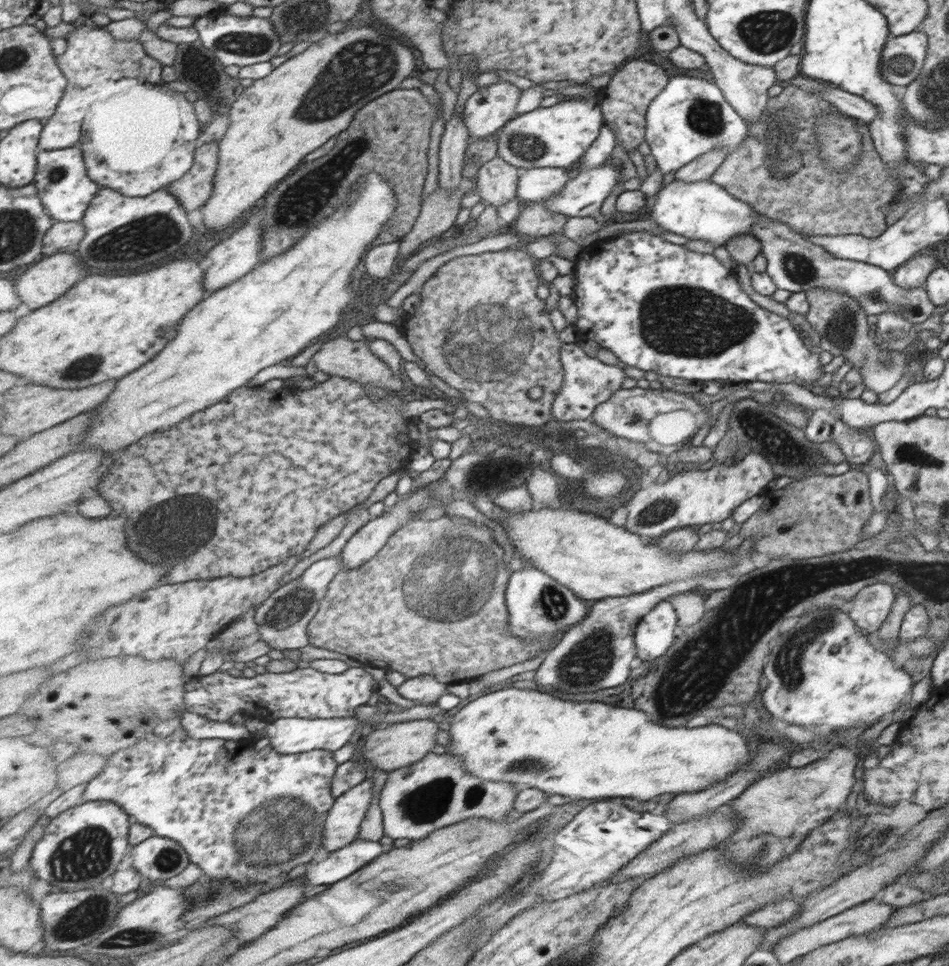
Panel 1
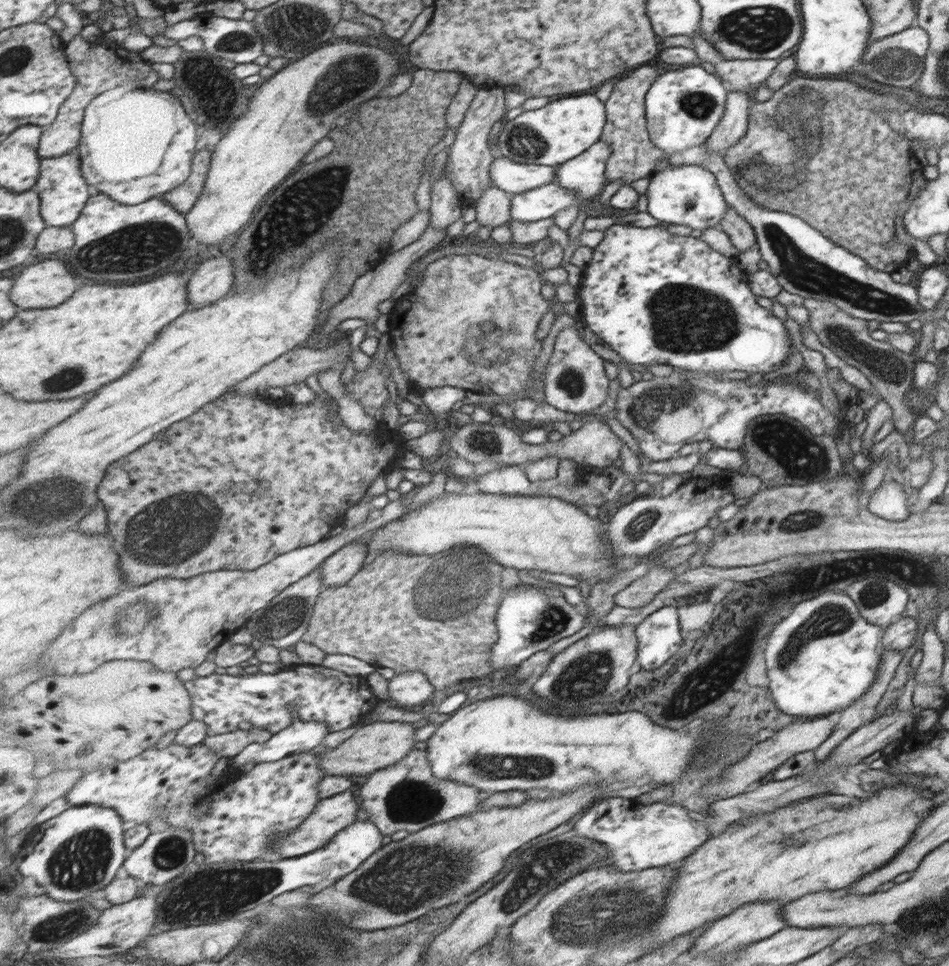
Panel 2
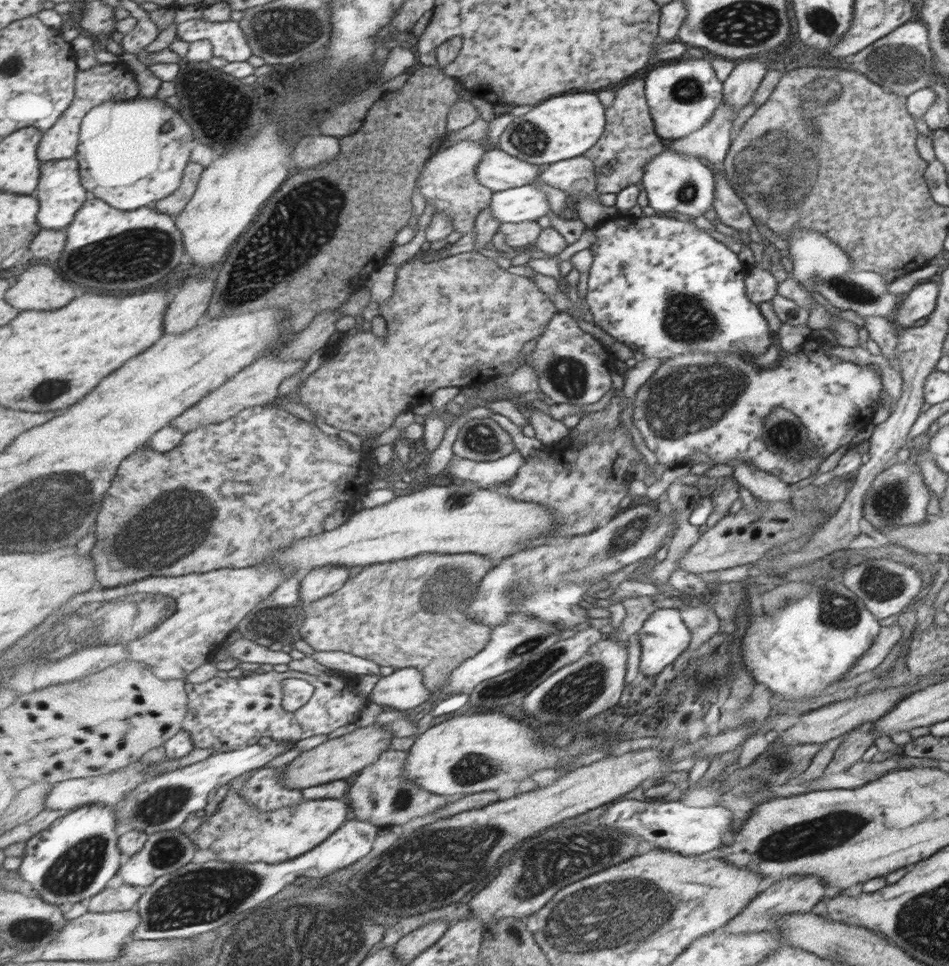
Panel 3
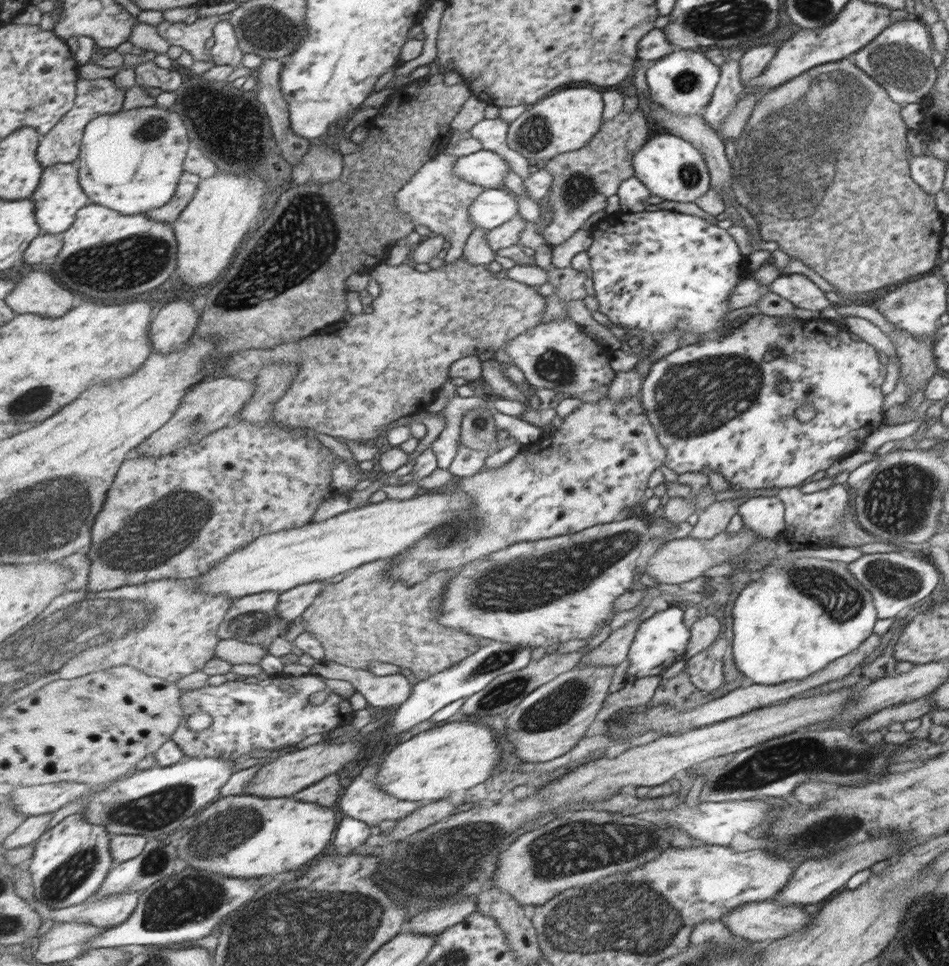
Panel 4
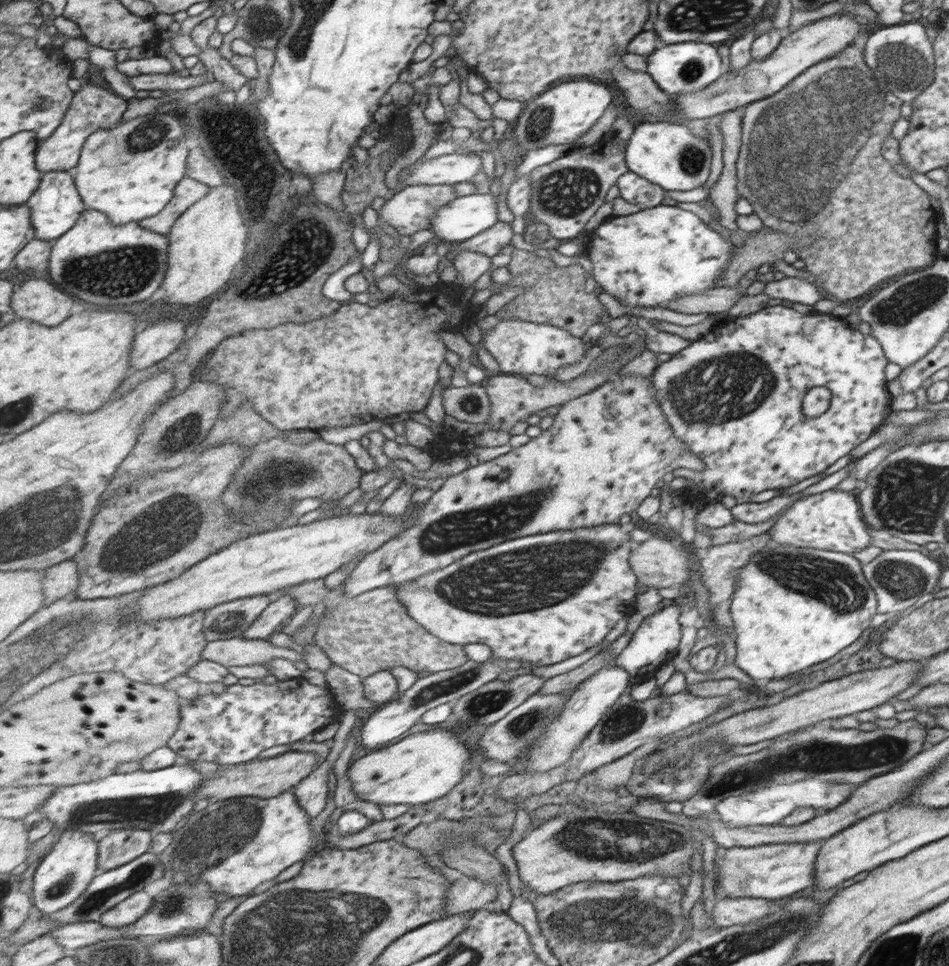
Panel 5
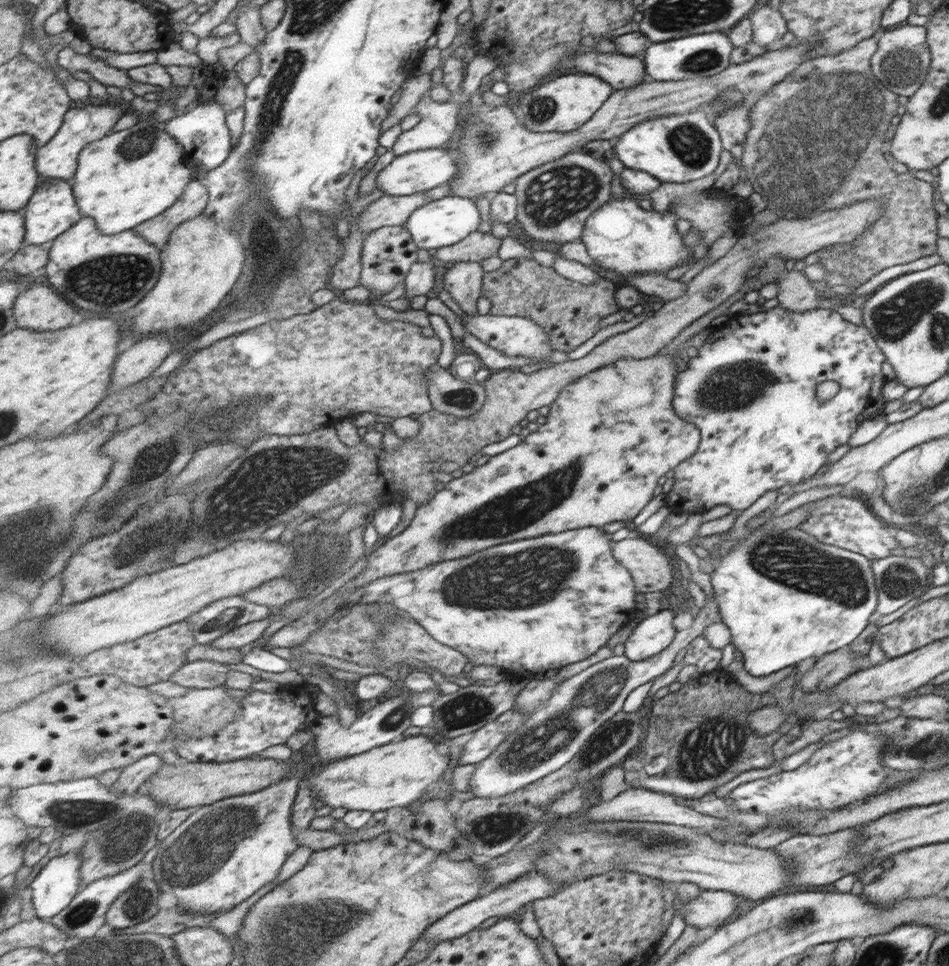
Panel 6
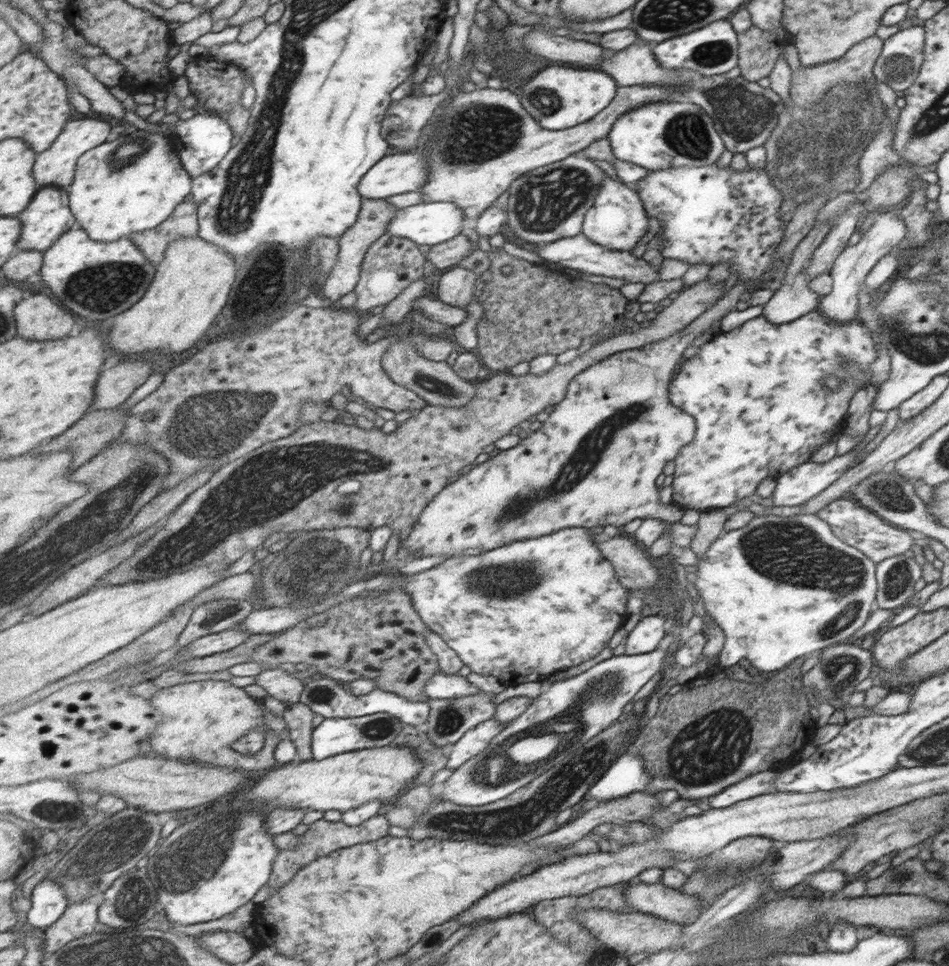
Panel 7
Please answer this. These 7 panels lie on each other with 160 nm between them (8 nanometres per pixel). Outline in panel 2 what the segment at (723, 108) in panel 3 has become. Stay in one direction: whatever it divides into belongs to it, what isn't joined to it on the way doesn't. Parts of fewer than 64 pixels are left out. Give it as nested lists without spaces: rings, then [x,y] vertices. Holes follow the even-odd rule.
[[[704,142],[667,157],[669,165],[695,164],[713,173],[728,206],[734,208],[739,216],[745,218],[745,223],[756,230],[760,259],[767,263],[769,272],[776,278],[782,290],[802,299],[832,302],[853,318],[866,321],[908,323],[911,320],[922,322],[928,317],[929,312],[924,311],[918,303],[916,288],[909,283],[895,282],[890,273],[869,266],[861,257],[844,246],[837,245],[799,216],[790,215],[783,210],[770,210],[757,204],[740,188],[722,158],[723,154],[710,152]]]

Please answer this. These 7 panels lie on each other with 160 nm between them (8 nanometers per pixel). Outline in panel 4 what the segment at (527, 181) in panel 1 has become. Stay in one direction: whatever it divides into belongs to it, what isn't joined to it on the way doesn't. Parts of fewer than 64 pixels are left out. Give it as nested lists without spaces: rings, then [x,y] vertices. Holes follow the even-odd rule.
[[[485,149],[460,157],[455,165],[460,177],[489,189],[504,186],[509,170],[511,165],[503,155]]]

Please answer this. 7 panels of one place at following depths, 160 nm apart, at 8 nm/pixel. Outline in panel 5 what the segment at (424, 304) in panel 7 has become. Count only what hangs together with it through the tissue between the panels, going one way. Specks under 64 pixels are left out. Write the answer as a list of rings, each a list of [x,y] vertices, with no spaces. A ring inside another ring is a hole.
[[[510,319],[499,321],[492,331],[485,329],[488,334],[483,338],[482,345],[498,362],[501,372],[507,374],[541,374],[547,378],[555,378],[555,374],[569,366],[577,364],[585,358],[585,351],[589,352],[590,346],[585,346],[583,338],[570,334],[568,330],[549,324],[535,324],[533,322],[521,321],[520,319]]]

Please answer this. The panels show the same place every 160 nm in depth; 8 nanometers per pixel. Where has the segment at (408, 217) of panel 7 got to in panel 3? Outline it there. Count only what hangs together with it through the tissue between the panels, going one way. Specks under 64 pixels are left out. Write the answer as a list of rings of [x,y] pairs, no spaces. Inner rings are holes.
[[[533,184],[495,192],[489,207],[502,224],[537,221],[552,210],[544,185]]]

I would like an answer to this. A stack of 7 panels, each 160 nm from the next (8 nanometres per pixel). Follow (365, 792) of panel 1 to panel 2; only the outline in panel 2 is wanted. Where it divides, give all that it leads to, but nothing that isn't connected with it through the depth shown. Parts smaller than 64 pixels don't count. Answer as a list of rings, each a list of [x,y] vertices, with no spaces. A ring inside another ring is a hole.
[[[357,787],[327,799],[323,798],[316,811],[299,828],[292,830],[289,836],[274,836],[275,852],[285,859],[295,858],[328,846],[330,840],[338,836],[338,832],[349,828],[357,822],[357,812],[359,812],[360,804]]]

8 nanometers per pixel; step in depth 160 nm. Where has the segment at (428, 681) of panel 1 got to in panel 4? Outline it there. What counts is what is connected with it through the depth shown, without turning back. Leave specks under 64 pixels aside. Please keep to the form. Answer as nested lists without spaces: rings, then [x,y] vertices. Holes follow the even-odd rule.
[[[327,660],[314,664],[311,674],[325,679],[350,681],[355,690],[367,700],[368,707],[372,710],[400,707],[411,698],[415,687],[405,674],[379,676],[370,671]]]

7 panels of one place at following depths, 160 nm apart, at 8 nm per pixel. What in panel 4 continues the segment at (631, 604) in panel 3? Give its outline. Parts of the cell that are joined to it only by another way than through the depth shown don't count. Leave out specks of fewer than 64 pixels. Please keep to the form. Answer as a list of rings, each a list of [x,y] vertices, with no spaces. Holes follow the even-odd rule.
[[[635,617],[622,627],[610,632],[609,637],[598,647],[588,652],[577,667],[581,665],[617,666],[617,664],[621,664],[627,657],[629,645],[639,625],[639,617]]]

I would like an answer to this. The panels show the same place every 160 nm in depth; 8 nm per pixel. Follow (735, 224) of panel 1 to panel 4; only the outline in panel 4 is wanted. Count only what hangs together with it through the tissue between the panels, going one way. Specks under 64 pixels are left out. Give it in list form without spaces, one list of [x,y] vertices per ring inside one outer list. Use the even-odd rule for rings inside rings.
[[[669,132],[653,135],[653,137],[645,140],[641,148],[633,156],[632,167],[634,176],[643,183],[643,186],[650,192],[650,196],[659,196],[659,198],[667,200],[667,202],[695,202],[711,187],[708,167],[704,163],[703,156],[700,155],[700,151],[684,138]]]

